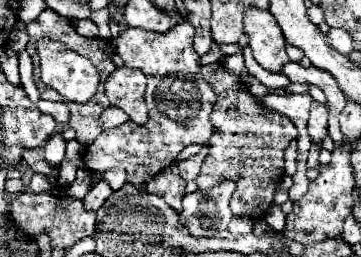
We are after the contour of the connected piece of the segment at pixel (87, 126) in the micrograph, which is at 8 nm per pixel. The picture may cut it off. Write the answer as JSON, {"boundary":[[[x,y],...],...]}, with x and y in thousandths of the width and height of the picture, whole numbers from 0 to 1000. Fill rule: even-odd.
{"boundary":[[[274,339],[258,370],[252,393],[241,401],[216,405],[208,397],[186,401],[194,424],[197,494],[213,510],[213,549],[241,572],[269,537],[280,518],[280,494],[269,479],[280,432],[291,416],[302,416],[302,393],[285,362],[285,339]],[[219,420],[219,428],[216,428]]]}

